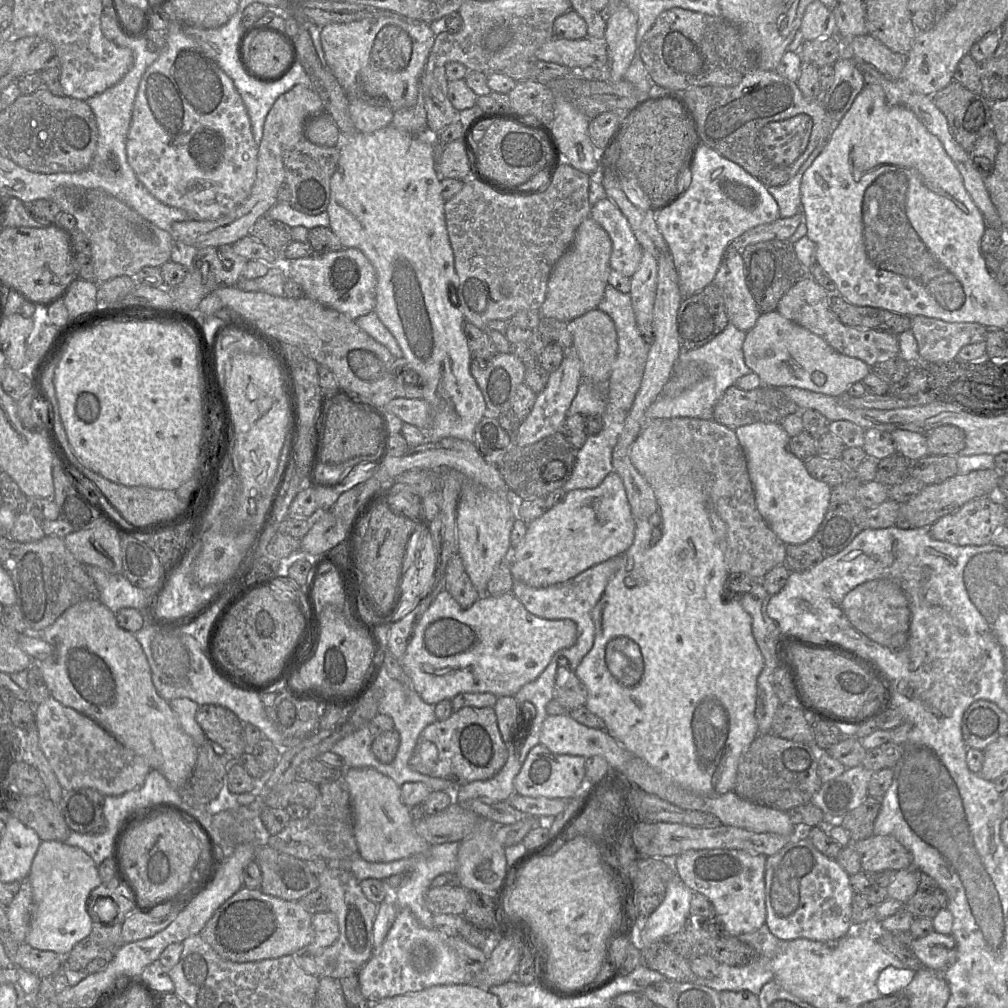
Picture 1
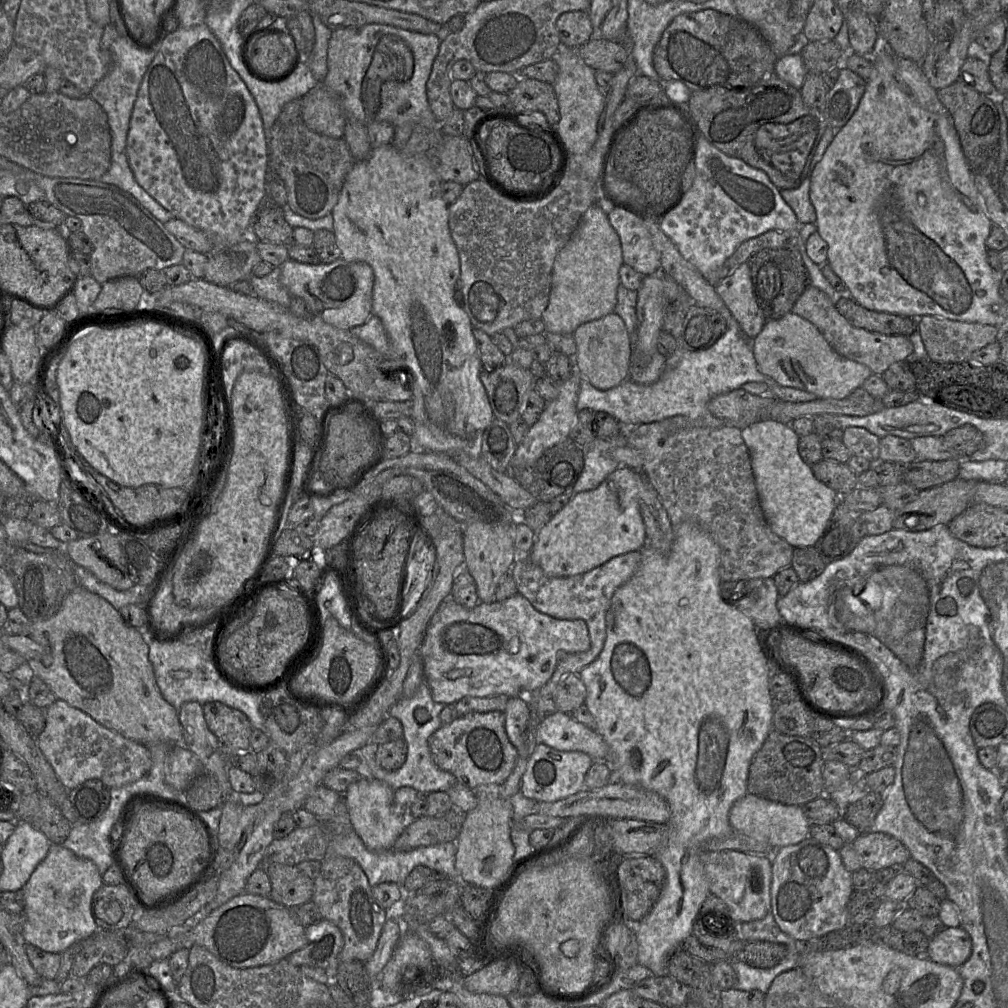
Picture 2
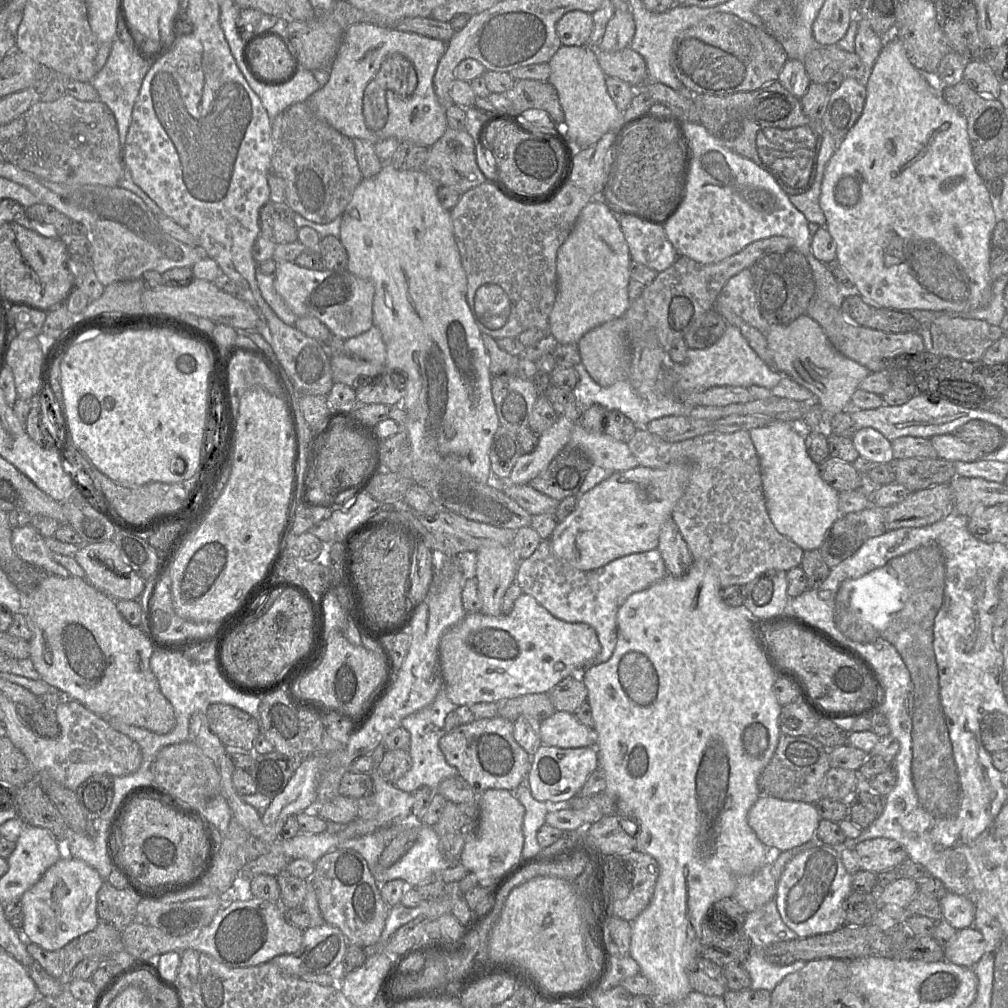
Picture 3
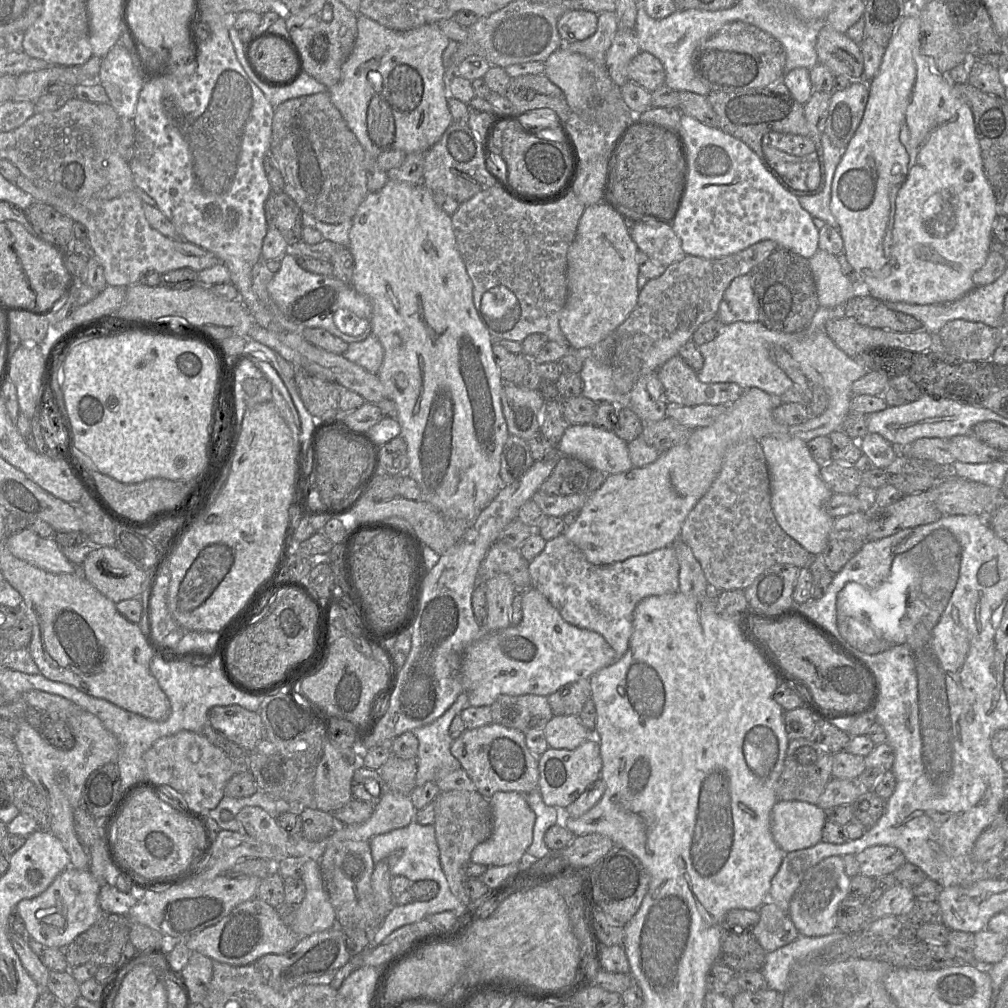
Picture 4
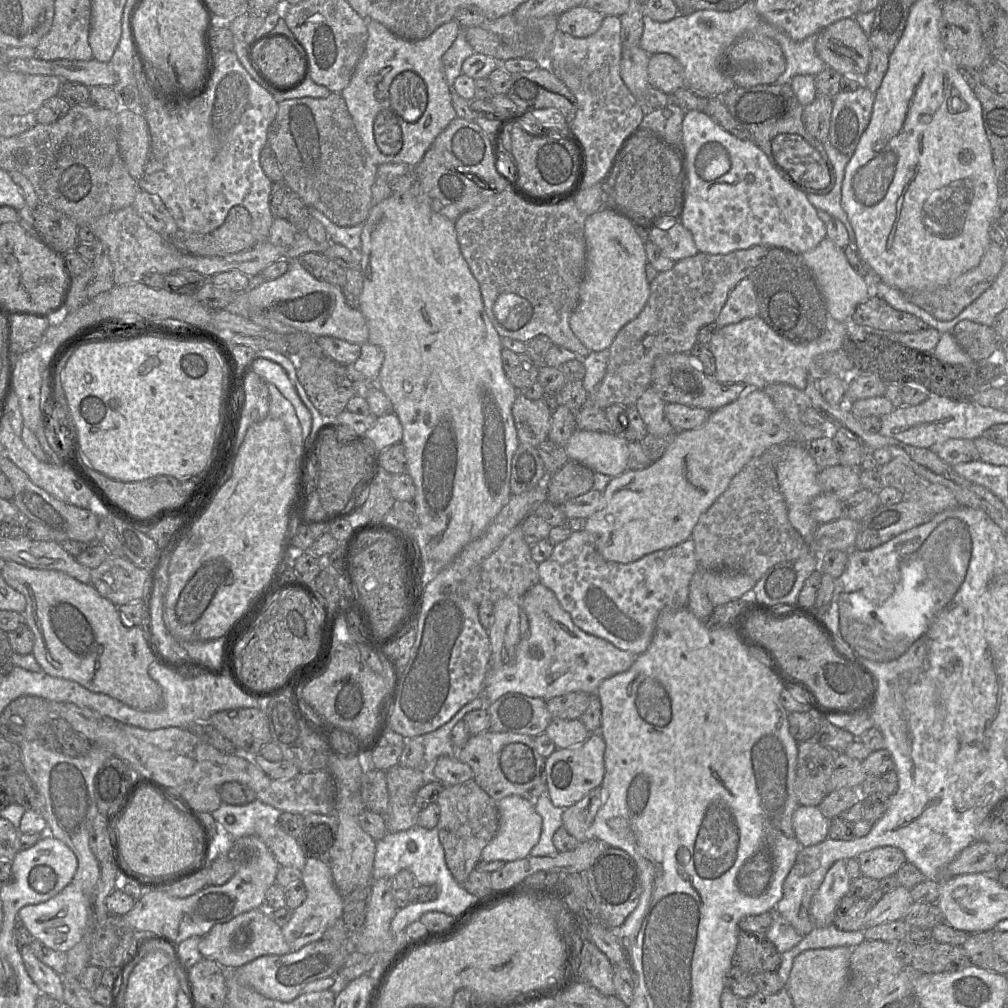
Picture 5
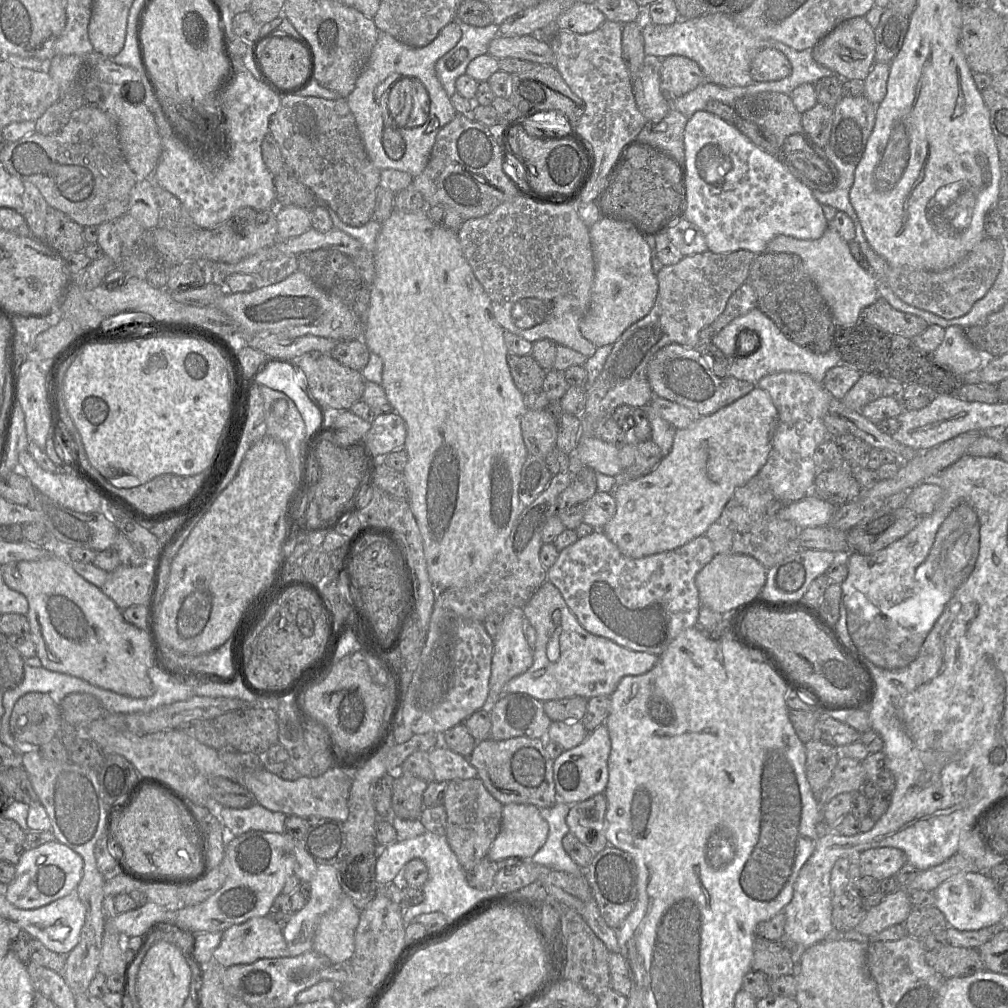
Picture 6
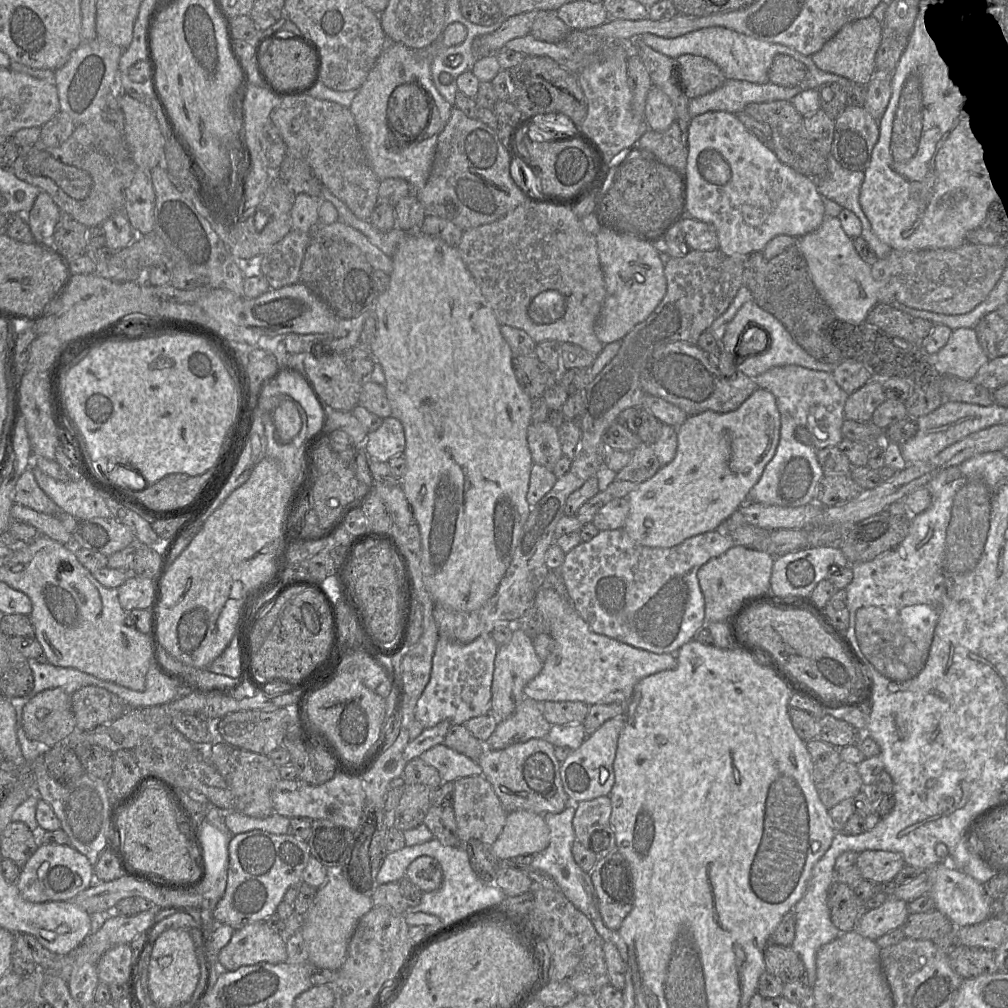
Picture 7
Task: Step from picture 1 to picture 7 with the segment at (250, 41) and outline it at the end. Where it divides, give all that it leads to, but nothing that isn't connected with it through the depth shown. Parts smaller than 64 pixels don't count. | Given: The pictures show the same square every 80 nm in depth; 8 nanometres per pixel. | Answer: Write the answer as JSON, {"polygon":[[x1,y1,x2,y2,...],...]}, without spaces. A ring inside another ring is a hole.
{"polygon":[[270,40,260,51,260,65,270,82,281,90,312,84,318,74,314,49,297,40]]}

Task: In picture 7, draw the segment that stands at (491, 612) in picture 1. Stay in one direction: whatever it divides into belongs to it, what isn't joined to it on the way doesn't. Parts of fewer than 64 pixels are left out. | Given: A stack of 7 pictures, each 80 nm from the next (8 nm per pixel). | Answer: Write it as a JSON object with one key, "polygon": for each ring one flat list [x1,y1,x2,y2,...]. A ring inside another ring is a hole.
{"polygon":[[541,588,533,606,547,624,552,650,543,662,541,672,524,687,526,697,538,702,582,701,588,706,623,703,632,695,640,680,677,667,674,653,656,654,594,632,568,597,552,588]]}

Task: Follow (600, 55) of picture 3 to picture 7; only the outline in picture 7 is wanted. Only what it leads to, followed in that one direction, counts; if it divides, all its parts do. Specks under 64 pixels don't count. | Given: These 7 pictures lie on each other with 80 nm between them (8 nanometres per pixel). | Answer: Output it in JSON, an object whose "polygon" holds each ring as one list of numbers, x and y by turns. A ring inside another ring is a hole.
{"polygon":[[684,54,675,61,684,85,683,93,689,100,710,93,727,80,721,69,705,57]]}

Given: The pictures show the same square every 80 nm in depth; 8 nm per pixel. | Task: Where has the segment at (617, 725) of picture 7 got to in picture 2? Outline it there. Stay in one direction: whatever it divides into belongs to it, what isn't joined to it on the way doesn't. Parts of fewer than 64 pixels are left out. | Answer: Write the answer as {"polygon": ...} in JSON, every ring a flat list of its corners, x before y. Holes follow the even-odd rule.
{"polygon":[[544,743,536,745,529,757,519,791,537,802,555,802,584,789,586,774,594,759,581,751,560,751]]}

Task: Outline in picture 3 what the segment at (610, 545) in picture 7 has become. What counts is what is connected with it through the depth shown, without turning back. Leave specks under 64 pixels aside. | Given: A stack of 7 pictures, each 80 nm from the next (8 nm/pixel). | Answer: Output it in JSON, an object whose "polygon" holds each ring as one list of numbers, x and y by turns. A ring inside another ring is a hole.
{"polygon":[[544,539,535,552,518,563,515,582,524,594,533,596,556,618,570,623,586,623,595,629,601,651,589,666,610,659,617,643,617,614,633,593,642,591,668,575,659,550,654,549,615,559,591,571,582,571,559,560,549,539]]}

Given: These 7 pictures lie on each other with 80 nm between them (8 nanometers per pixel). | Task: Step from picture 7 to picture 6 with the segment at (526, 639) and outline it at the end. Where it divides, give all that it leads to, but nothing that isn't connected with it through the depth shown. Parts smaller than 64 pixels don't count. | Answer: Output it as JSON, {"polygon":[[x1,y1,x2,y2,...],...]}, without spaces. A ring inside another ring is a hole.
{"polygon":[[522,609,509,611,503,616,500,629,493,638,489,694,483,710,489,711,504,694,504,686,533,664,533,651,523,633,523,620]]}

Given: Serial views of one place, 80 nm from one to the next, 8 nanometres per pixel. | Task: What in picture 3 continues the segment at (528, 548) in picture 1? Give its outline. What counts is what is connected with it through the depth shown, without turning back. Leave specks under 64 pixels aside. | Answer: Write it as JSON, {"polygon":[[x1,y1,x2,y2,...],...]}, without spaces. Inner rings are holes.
{"polygon":[[680,462,664,468,634,468,612,473,578,498,575,510,555,527,549,540,556,557,571,567,591,571,634,553,657,549,663,524,682,498,691,465]]}

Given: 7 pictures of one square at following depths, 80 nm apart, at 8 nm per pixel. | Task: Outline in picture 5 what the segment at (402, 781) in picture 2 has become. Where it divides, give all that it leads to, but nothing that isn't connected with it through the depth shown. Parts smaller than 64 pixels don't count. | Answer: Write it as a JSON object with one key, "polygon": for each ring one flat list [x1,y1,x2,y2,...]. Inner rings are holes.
{"polygon":[[483,689,483,693,475,698,474,700,470,701,469,703,467,703,465,706,463,706,457,713,456,715,447,723,445,723,444,725,442,725,441,727,439,727,438,729,421,735,419,737,415,737,415,738,420,738,420,742,423,745,424,748,424,771,423,773,426,774,426,782,429,781,429,779,431,779,432,776,432,771,435,765,436,760,441,757,441,756,448,756,451,758,455,758,455,747,453,746,451,739,450,739,450,733,453,729,453,727,460,721,460,720,464,720,464,716,473,710,479,710,485,708,485,693,484,693,484,689]]}

